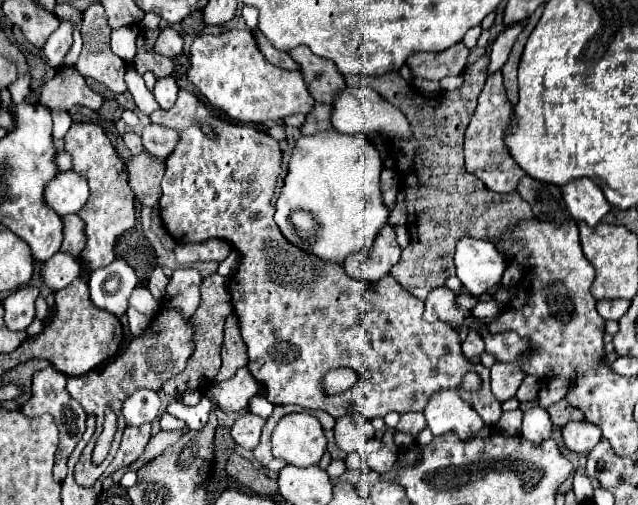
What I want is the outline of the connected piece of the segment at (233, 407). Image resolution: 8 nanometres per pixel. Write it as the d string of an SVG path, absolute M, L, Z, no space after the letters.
M239 368L237 374L225 382L219 382L209 390L209 398L223 412L241 412L247 408L253 394L261 390L259 382L247 368Z

